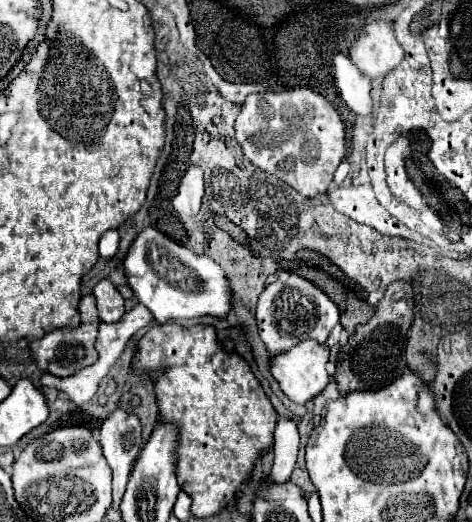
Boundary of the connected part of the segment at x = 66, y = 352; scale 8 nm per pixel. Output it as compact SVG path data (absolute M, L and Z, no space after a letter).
M91 294L83 296L79 300L79 314L81 316L89 316L89 324L81 322L77 328L73 330L53 330L51 334L47 334L41 340L33 340L29 342L29 350L31 350L31 358L37 366L41 366L43 372L49 372L53 376L69 376L89 364L93 364L97 360L97 352L95 352L95 340L97 340L97 324L99 324L99 314L95 308L95 298Z

